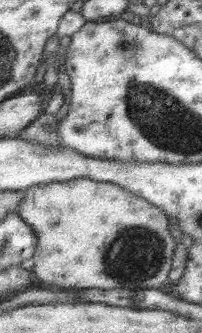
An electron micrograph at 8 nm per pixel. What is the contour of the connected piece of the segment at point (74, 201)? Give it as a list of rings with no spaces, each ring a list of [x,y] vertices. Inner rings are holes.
[[[87,178],[69,179],[61,183],[45,183],[45,185],[37,185],[25,189],[23,198],[16,207],[16,214],[28,225],[36,235],[37,247],[33,253],[33,267],[31,273],[38,278],[43,284],[50,287],[59,287],[59,289],[113,289],[118,287],[137,288],[137,289],[157,289],[167,281],[167,272],[171,267],[171,260],[175,250],[175,242],[169,234],[167,227],[167,216],[164,211],[155,207],[152,203],[145,201],[140,196],[134,195],[125,189],[113,184],[105,182],[97,182]]]

